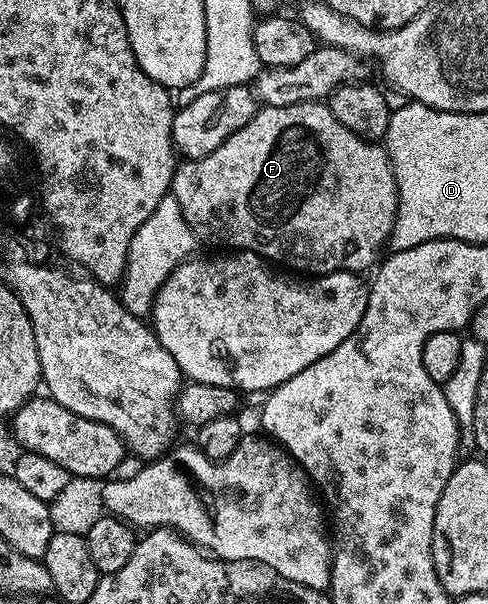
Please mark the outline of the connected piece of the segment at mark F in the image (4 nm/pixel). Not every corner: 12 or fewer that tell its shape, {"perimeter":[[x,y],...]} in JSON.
{"perimeter":[[329,104],[259,108],[170,193],[199,242],[373,270],[390,156]]}

